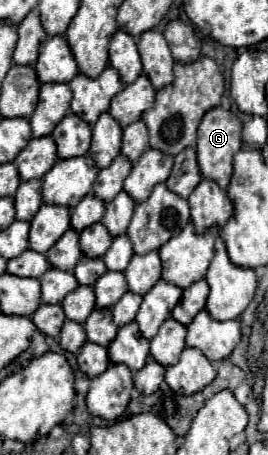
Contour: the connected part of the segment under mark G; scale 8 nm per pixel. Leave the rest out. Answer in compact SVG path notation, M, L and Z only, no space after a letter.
M222 107L206 111L198 127L198 165L200 173L206 179L214 179L220 187L228 187L232 175L232 155L242 147L242 123L240 119Z

